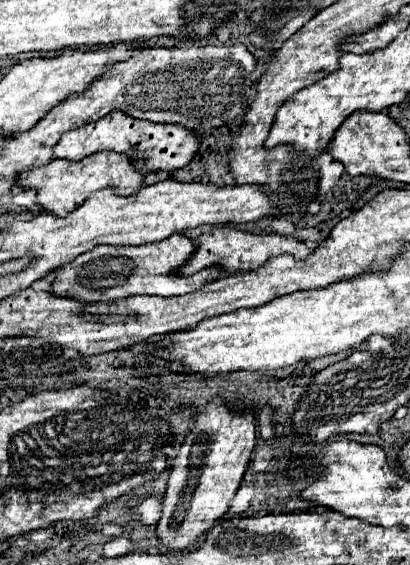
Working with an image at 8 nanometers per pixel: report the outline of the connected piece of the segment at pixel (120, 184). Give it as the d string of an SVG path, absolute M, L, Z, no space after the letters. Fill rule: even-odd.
M96 152L78 162L52 160L50 164L44 164L40 168L24 168L24 172L20 172L20 176L16 180L16 186L24 188L24 190L34 190L36 204L42 210L64 218L68 212L72 212L80 204L84 204L84 200L96 190L102 190L102 188L124 190L128 196L128 194L140 190L142 180L144 180L142 172L136 172L132 168L132 164L128 164L126 156L120 156L116 152L100 152L100 154Z

